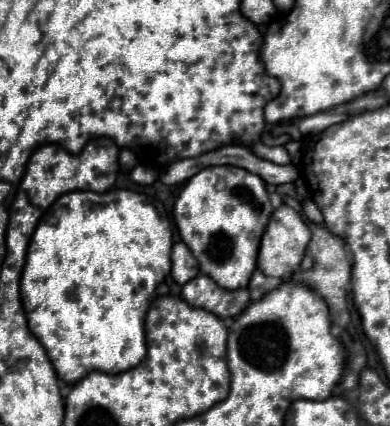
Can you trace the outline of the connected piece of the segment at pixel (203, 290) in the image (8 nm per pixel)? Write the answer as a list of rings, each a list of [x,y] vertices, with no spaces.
[[[199,274],[193,280],[189,280],[183,286],[181,296],[189,304],[195,304],[195,308],[207,308],[209,312],[215,312],[219,318],[235,318],[235,316],[239,316],[243,312],[243,308],[251,300],[247,288],[225,290],[225,288],[217,286],[205,274]]]

